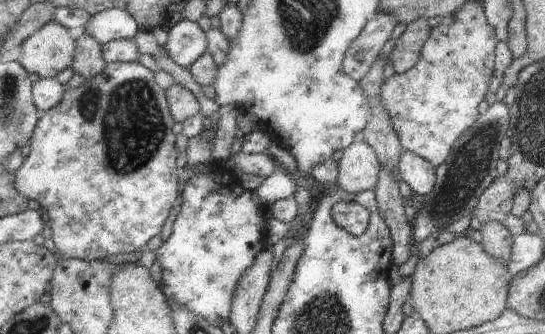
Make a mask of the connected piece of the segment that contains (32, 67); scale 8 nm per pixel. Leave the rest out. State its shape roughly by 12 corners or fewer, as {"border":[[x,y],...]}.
{"border":[[53,21],[23,44],[21,63],[56,79],[73,68],[78,41]]}

